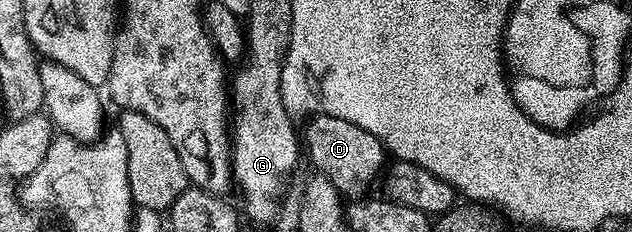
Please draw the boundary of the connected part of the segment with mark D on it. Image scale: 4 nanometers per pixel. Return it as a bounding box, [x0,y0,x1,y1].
[303,114,387,198]

